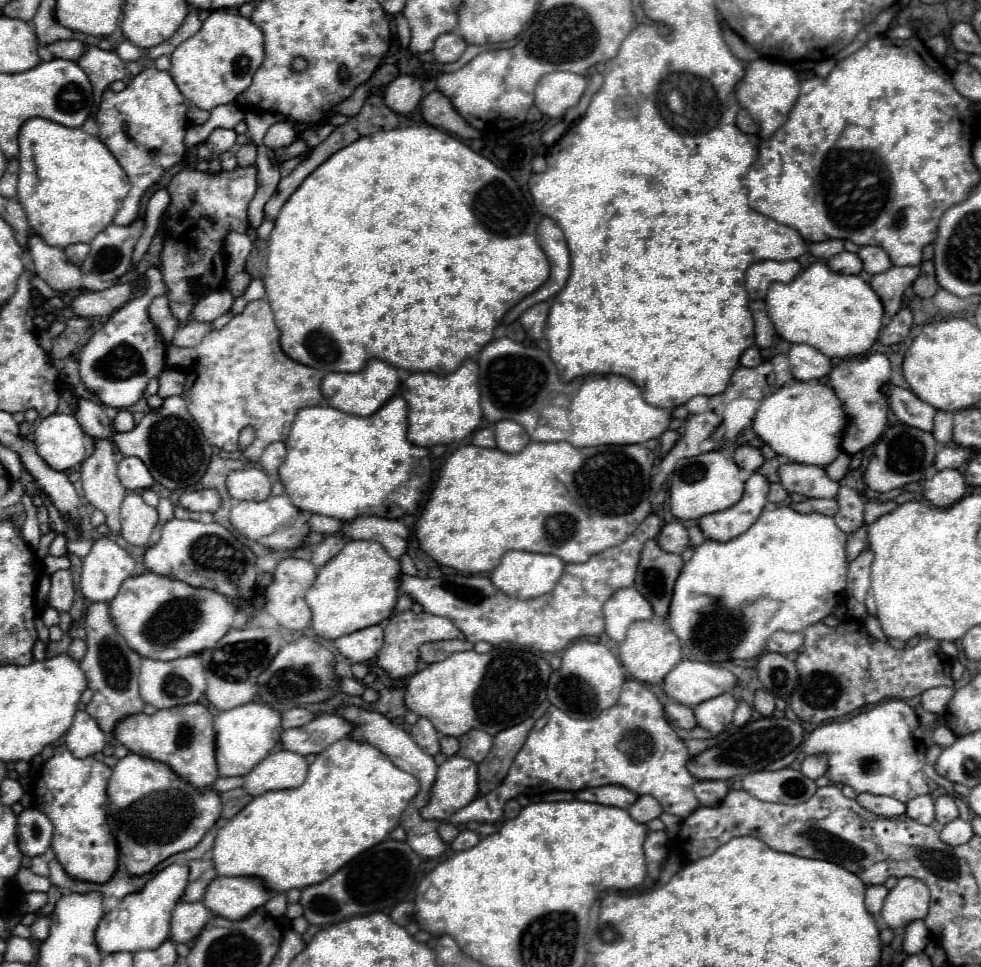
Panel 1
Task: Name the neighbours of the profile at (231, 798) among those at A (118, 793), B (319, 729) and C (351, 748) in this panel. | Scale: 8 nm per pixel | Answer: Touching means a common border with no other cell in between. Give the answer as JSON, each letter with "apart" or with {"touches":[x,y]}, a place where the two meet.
{"A":{"touches":[221,805]},"B":"apart","C":{"touches":[240,809]}}

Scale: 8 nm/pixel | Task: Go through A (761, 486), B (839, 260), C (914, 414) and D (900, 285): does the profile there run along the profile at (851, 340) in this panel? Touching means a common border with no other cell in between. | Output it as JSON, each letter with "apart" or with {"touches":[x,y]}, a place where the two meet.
{"A":"apart","B":{"touches":[839,272]},"C":"apart","D":{"touches":[878,297]}}

